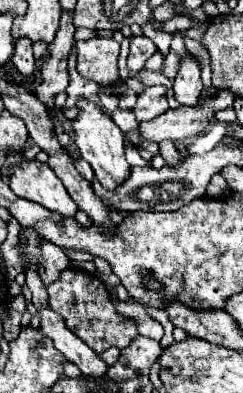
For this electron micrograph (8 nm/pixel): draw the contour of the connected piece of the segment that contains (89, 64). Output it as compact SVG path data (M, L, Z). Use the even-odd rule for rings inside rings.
M90 38L76 42L76 70L80 76L98 82L100 86L118 84L118 50L114 38Z

